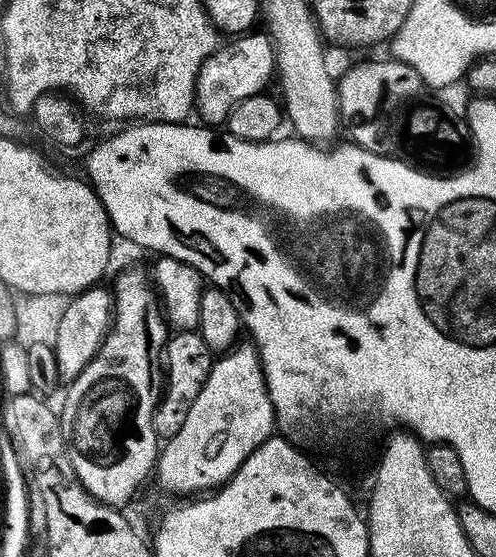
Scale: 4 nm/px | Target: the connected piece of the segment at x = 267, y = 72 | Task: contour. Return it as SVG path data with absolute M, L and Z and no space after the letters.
M249 32L243 36L237 37L229 46L221 45L215 54L204 61L202 68L198 72L198 80L196 81L196 100L194 110L197 115L201 114L203 121L208 124L216 124L212 122L227 123L230 112L234 112L234 108L238 104L242 104L242 100L246 100L255 94L263 94L269 89L268 81L273 81L276 74L276 48L267 33Z

